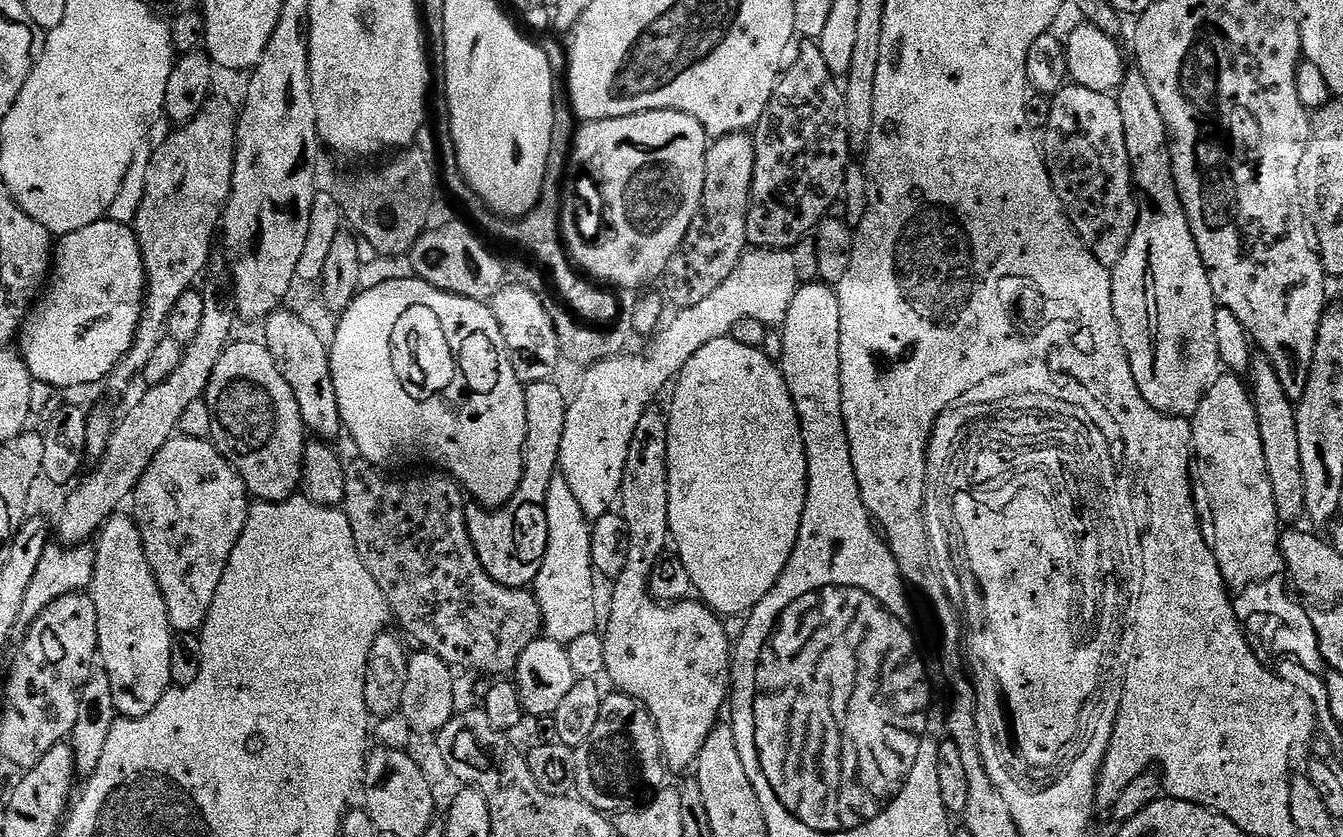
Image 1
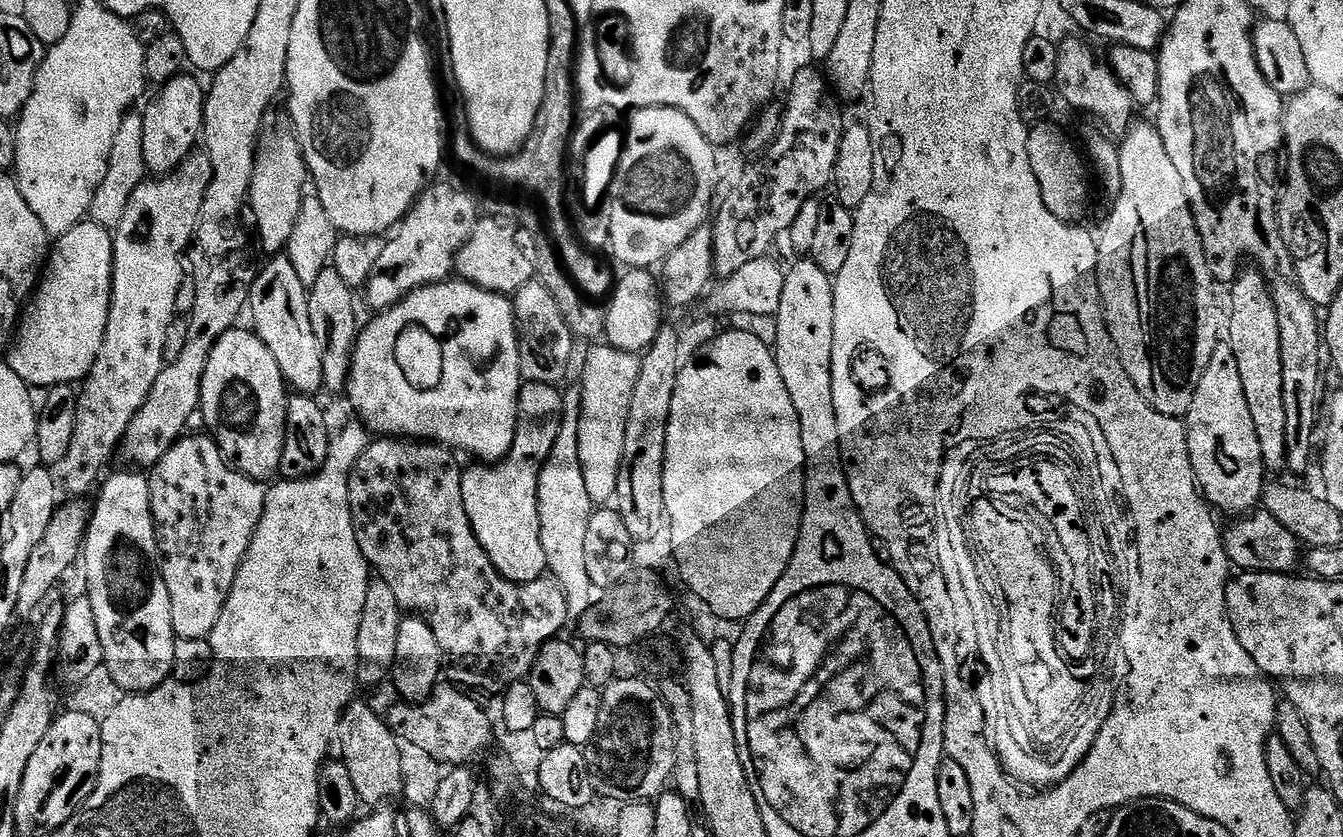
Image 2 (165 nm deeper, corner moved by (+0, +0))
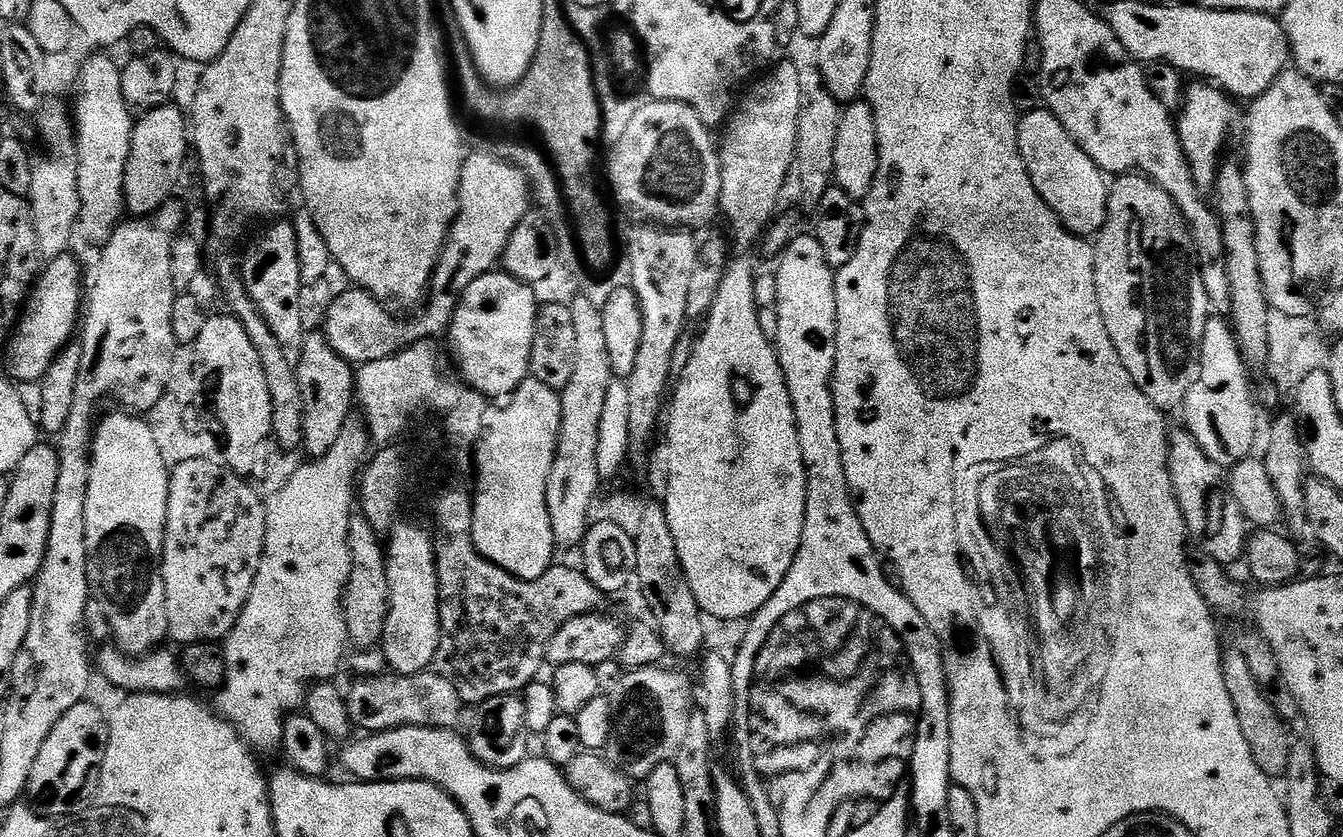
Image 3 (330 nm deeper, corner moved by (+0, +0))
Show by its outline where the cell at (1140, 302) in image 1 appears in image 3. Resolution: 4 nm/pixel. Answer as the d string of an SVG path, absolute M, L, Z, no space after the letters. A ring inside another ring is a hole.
M1120 174L1115 180L1108 193L1108 216L1094 240L1096 289L1098 306L1102 306L1102 322L1106 322L1110 342L1122 346L1124 365L1130 370L1130 378L1138 382L1138 390L1142 390L1158 409L1179 409L1200 375L1202 334L1206 332L1210 315L1206 286L1202 286L1196 251L1192 249L1192 235L1174 198L1147 176Z

